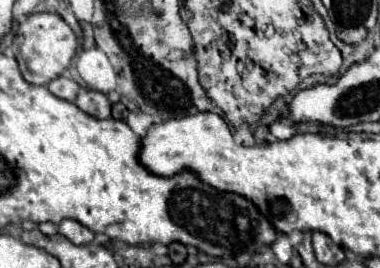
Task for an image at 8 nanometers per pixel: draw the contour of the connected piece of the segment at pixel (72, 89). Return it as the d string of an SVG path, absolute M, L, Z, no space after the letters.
M60 76L60 78L56 78L56 80L52 80L52 82L48 84L48 90L50 90L54 96L58 96L58 98L64 98L64 100L68 100L68 102L74 102L74 96L78 96L80 86L78 86L72 78Z

